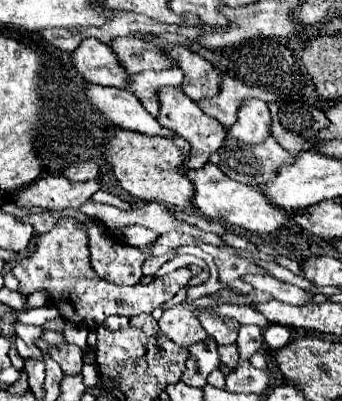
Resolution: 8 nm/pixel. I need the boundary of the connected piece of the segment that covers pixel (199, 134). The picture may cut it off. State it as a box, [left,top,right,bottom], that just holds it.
[156,86,226,168]

